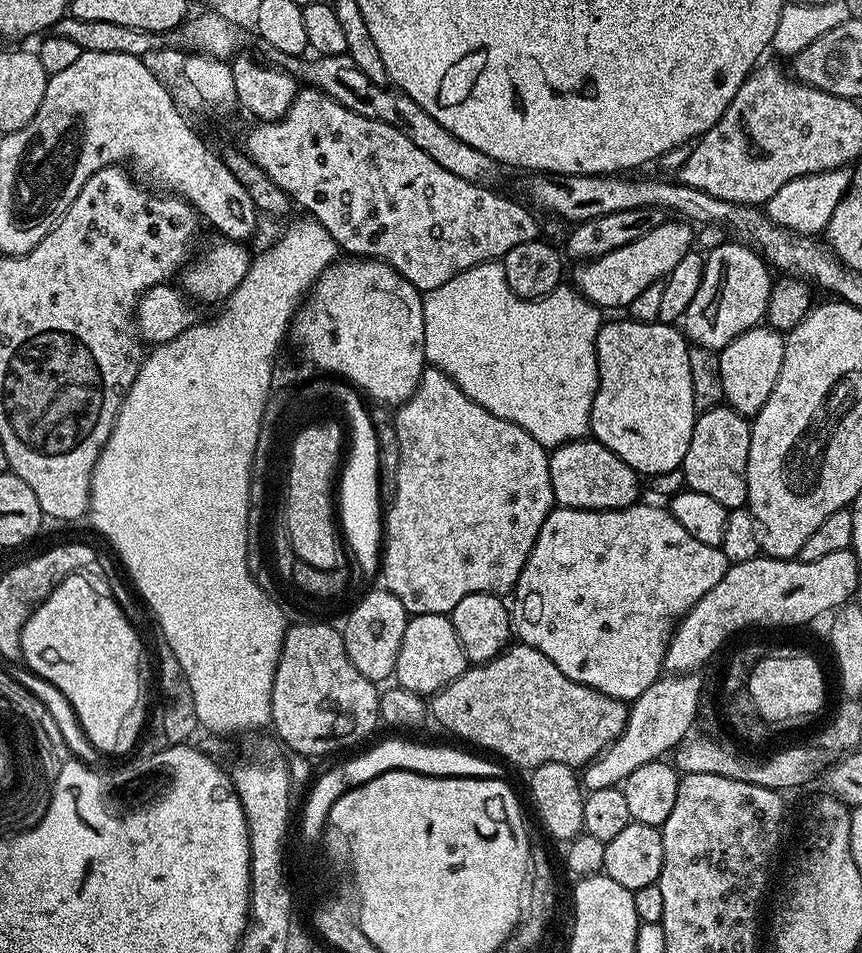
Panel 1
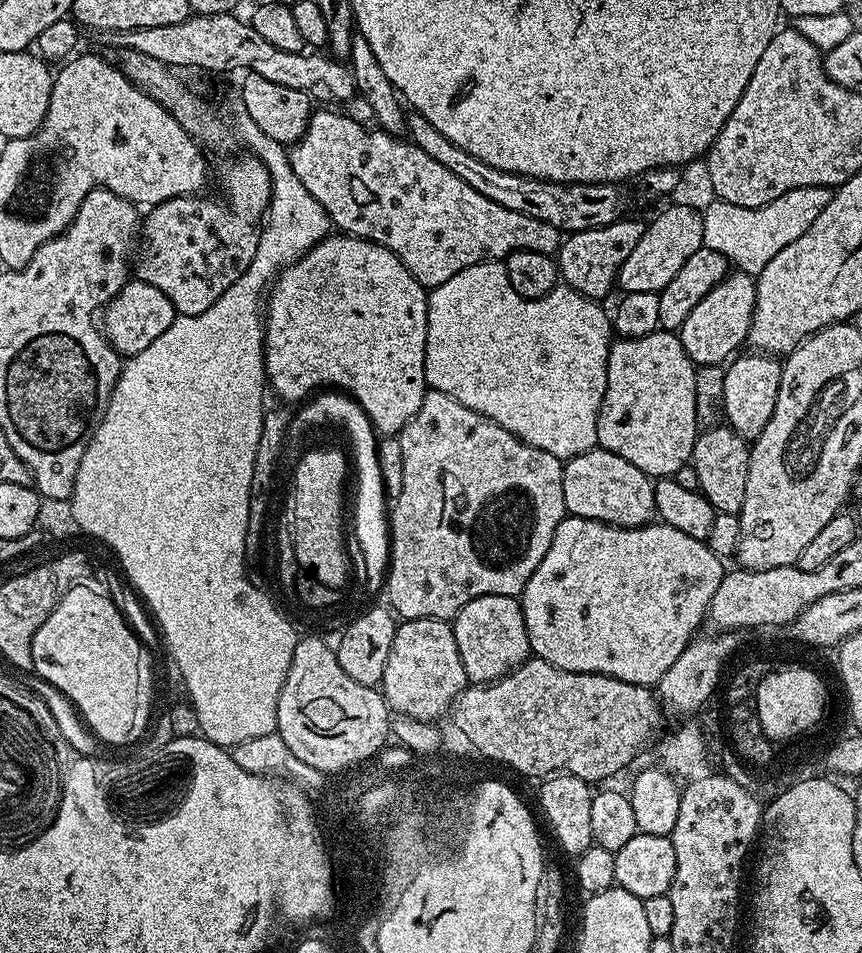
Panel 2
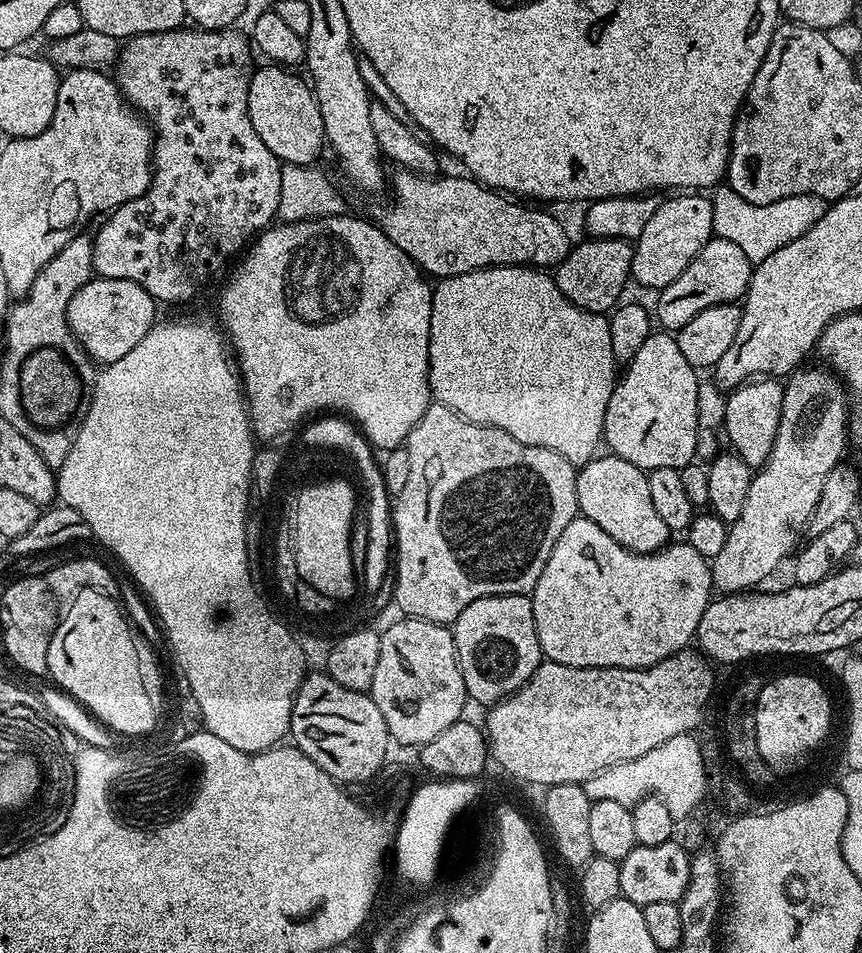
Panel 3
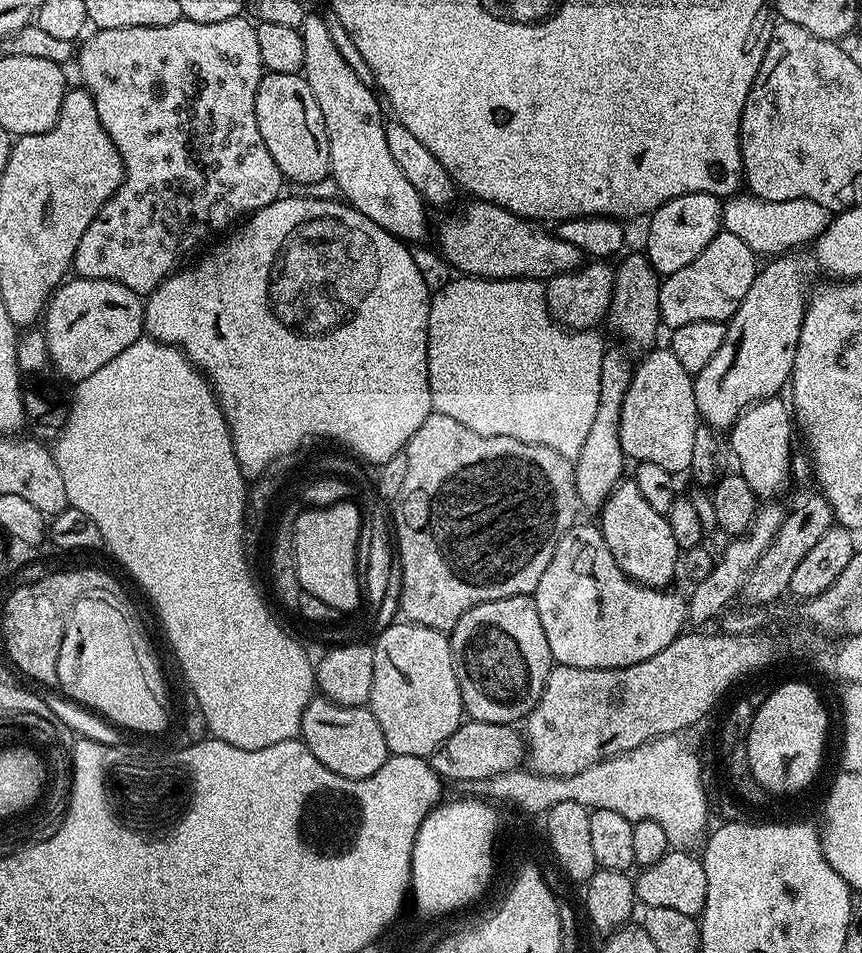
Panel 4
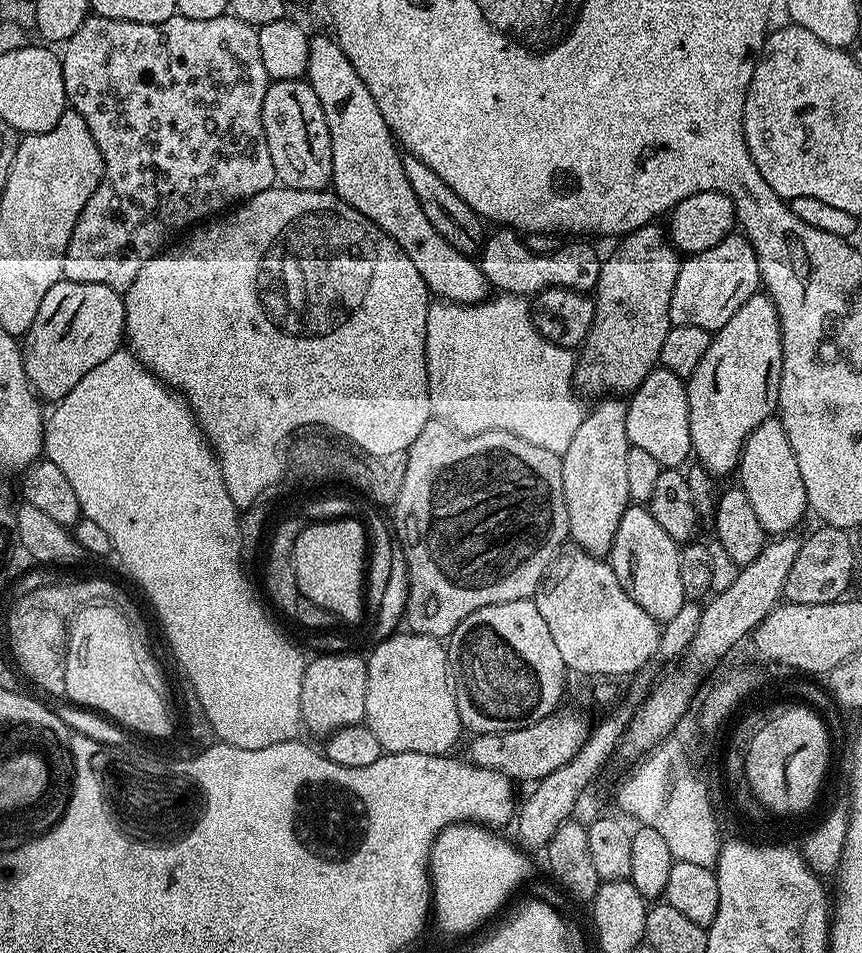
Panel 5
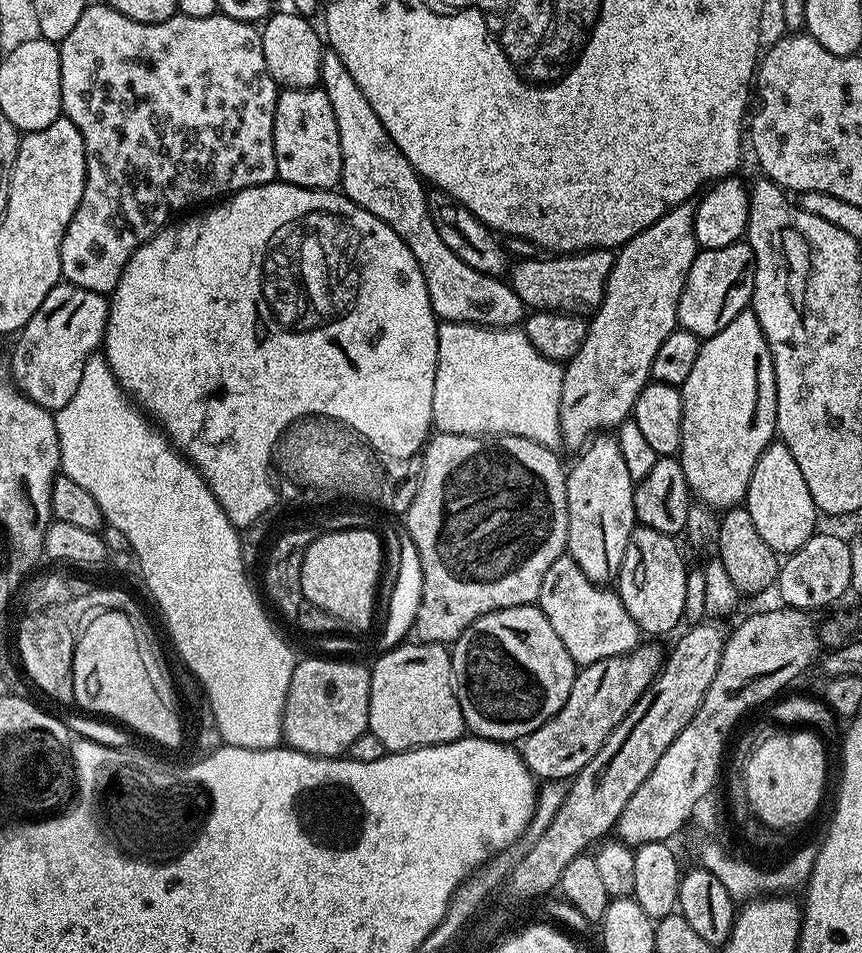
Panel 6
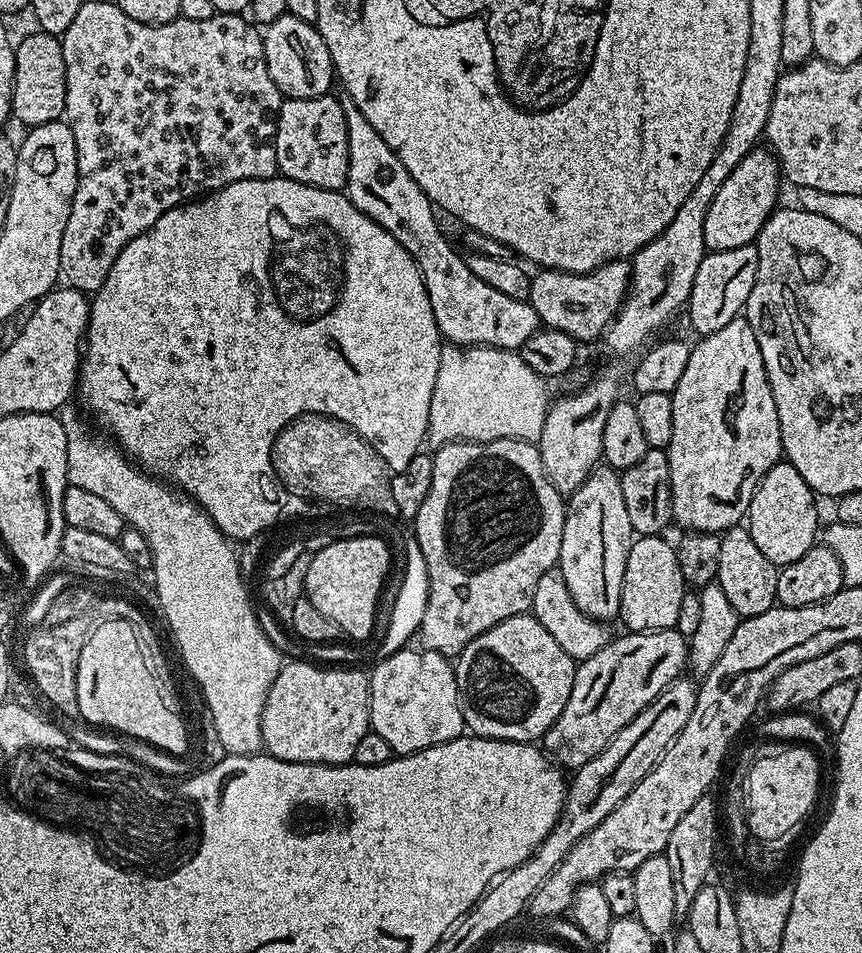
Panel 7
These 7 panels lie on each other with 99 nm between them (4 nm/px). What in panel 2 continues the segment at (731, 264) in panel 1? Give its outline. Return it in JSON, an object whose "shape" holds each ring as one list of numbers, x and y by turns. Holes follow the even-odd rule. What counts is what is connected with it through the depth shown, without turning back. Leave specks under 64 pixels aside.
{"shape":[[739,270,729,271,724,280,718,282,718,286,714,286,714,290,710,290,710,294,706,294,706,298,702,298,702,302,698,302,698,306,694,306,694,310,690,310,687,318,680,323,678,335,682,346,686,350,686,354,692,359,693,364,697,366,701,364,723,365,725,362,731,361,743,349,740,347,745,347,748,331,750,330,750,322,754,318,755,305,755,279]]}

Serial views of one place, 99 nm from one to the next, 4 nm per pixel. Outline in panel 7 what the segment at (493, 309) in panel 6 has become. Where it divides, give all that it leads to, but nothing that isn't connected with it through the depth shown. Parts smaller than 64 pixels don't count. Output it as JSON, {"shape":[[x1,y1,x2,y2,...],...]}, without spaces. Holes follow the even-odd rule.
{"shape":[[350,99,343,101,348,123,348,182,346,195,352,205,366,214,378,226,382,226,414,258,424,279,426,294,430,298,430,310,434,310,434,322,438,322,441,337,447,343,461,346,487,346,518,350,542,325,534,306,527,300,506,298,498,294,494,286,486,286,474,278,467,259,452,249,436,221,437,209,420,189,418,182,410,178,406,166,386,146,382,134,366,122,366,114,354,106]]}

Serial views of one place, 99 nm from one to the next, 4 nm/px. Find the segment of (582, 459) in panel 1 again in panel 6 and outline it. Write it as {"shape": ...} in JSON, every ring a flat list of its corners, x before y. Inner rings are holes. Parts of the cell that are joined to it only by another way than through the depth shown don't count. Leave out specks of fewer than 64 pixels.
{"shape":[[643,526,633,528,626,542,626,554,618,577,618,595,641,633,648,635,649,632,652,638,674,631,683,621,686,578,690,568,688,564,684,565,676,542,664,532]]}

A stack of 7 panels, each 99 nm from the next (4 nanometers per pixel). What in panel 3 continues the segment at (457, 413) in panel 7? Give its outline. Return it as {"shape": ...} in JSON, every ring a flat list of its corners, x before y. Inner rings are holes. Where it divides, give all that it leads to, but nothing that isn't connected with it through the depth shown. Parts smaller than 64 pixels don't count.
{"shape":[[509,266,507,268,479,268,466,274,443,277,432,289,432,309,430,310,430,346,428,347,428,384,432,388,432,399,437,404,445,404,462,418,475,424,485,424,497,428,510,438,530,446,542,446,562,454,570,463,583,466,597,455,604,434,606,402,618,379,618,363,610,344,609,317,599,312,582,310,574,306,558,290,555,279,547,271,535,266]]}

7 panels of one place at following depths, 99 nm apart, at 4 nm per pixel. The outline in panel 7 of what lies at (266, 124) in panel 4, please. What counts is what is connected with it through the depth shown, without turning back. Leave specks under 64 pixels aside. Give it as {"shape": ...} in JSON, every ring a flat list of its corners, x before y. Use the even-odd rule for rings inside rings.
{"shape":[[329,94,318,98,285,99,276,116,276,166,279,175,315,188,340,190,348,182,348,123,343,103]]}

